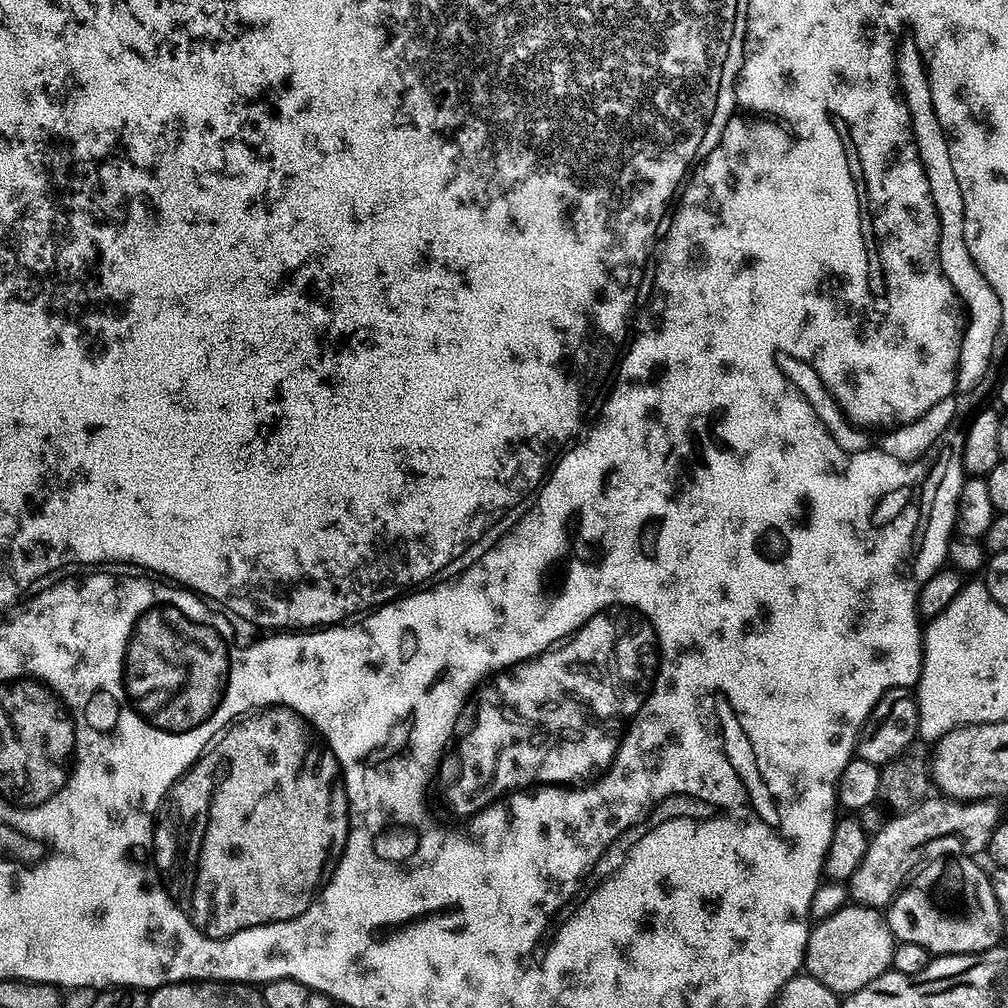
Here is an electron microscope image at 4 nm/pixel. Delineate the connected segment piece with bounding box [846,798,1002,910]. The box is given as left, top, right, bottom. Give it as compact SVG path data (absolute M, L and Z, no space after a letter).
M929 798L919 804L914 810L893 815L891 817L893 820L886 821L876 833L874 831L871 833L868 841L868 849L858 866L858 870L854 870L854 874L846 881L849 897L855 903L860 904L864 908L887 909L888 905L896 899L896 893L905 887L906 881L913 871L913 869L911 870L912 859L919 852L926 851L935 840L944 840L947 836L953 836L968 851L965 852L968 854L976 854L972 852L983 853L987 849L990 838L992 837L992 831L996 829L997 824L1001 823L1002 820L999 810L995 808L997 805L987 801L965 802L951 798L939 799Z

